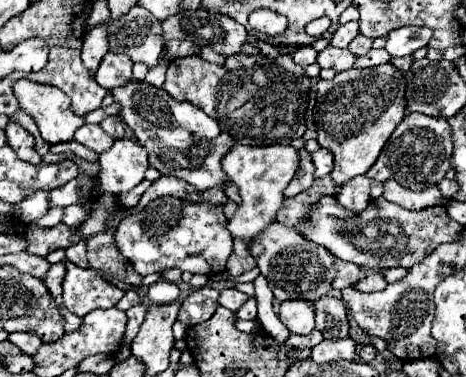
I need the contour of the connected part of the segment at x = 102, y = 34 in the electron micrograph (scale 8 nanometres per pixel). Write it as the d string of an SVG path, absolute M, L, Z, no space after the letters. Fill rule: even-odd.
M106 20L106 22L102 22L96 28L92 28L92 30L86 32L84 48L82 48L82 62L90 70L96 70L98 64L100 64L100 60L102 60L102 54L108 52L108 48L106 48L106 44L108 44L106 42L108 40L108 22L110 20ZM102 42L104 42L104 46L102 46Z

